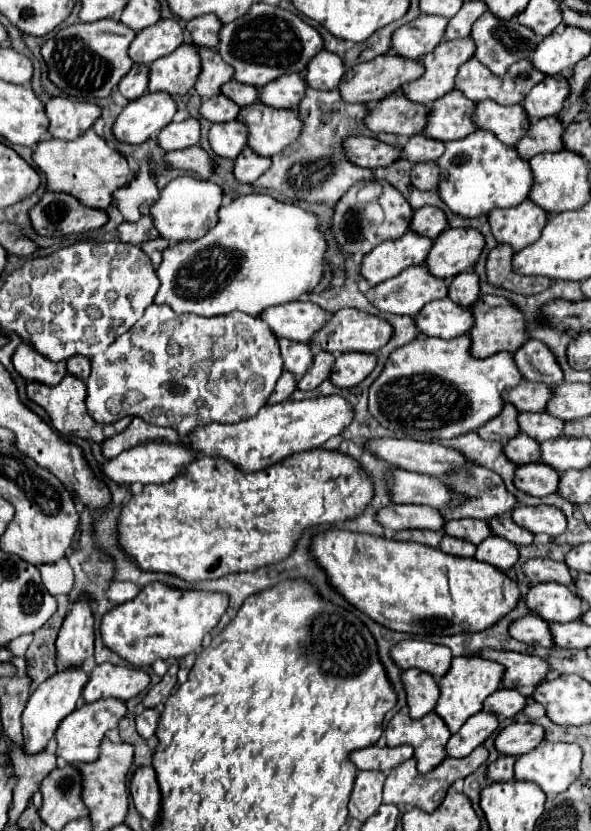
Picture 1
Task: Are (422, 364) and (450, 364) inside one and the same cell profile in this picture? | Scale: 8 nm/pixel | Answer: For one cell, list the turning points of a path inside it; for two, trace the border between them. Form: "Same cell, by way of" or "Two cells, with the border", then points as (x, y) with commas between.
Same cell, by way of (435, 362)

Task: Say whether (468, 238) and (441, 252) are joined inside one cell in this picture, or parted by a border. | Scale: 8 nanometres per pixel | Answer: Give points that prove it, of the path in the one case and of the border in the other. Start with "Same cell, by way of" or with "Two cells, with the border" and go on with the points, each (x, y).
Same cell, by way of (452, 248)

